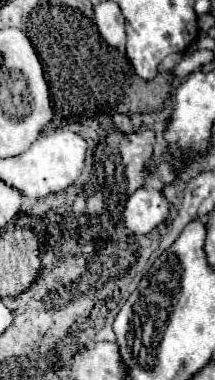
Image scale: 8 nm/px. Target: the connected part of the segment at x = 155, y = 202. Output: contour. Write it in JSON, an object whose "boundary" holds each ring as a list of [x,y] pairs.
{"boundary":[[[140,187],[126,201],[124,225],[136,235],[144,235],[150,233],[156,225],[160,225],[168,217],[168,213],[170,213],[170,203],[164,197],[162,189]]]}

